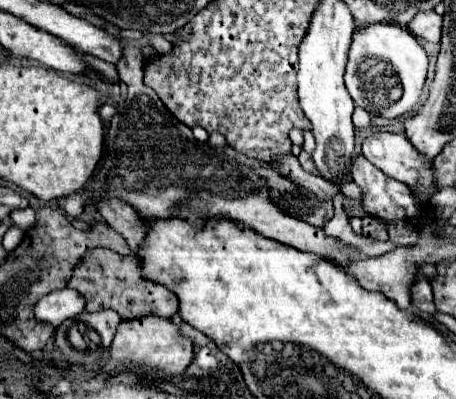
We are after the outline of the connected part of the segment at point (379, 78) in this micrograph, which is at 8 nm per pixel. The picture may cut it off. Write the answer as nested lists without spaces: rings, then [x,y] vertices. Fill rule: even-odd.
[[[371,24],[367,30],[355,30],[345,72],[345,86],[357,106],[373,116],[385,118],[411,114],[421,104],[425,78],[427,54],[407,28],[397,24]]]

